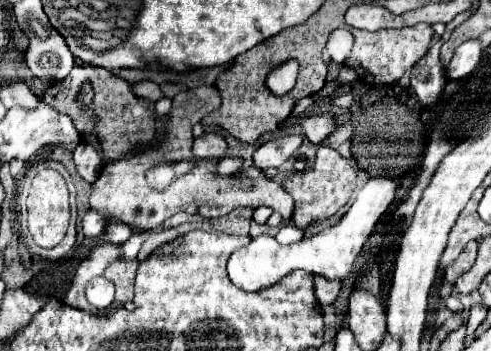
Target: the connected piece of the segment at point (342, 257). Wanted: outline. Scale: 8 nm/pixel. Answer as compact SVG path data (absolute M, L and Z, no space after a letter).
M383 177L369 179L365 183L365 187L359 191L351 209L345 213L345 217L335 227L329 227L315 237L305 237L301 243L281 245L281 243L277 243L275 237L269 237L269 235L261 235L261 237L253 239L247 247L237 249L229 257L227 273L229 273L231 283L243 291L255 293L255 291L277 285L285 275L289 275L295 269L303 269L311 275L319 275L329 281L343 283L349 277L351 267L353 267L363 243L371 235L375 223L387 211L387 207L393 203L397 187L399 187L399 183L393 179L383 179Z

